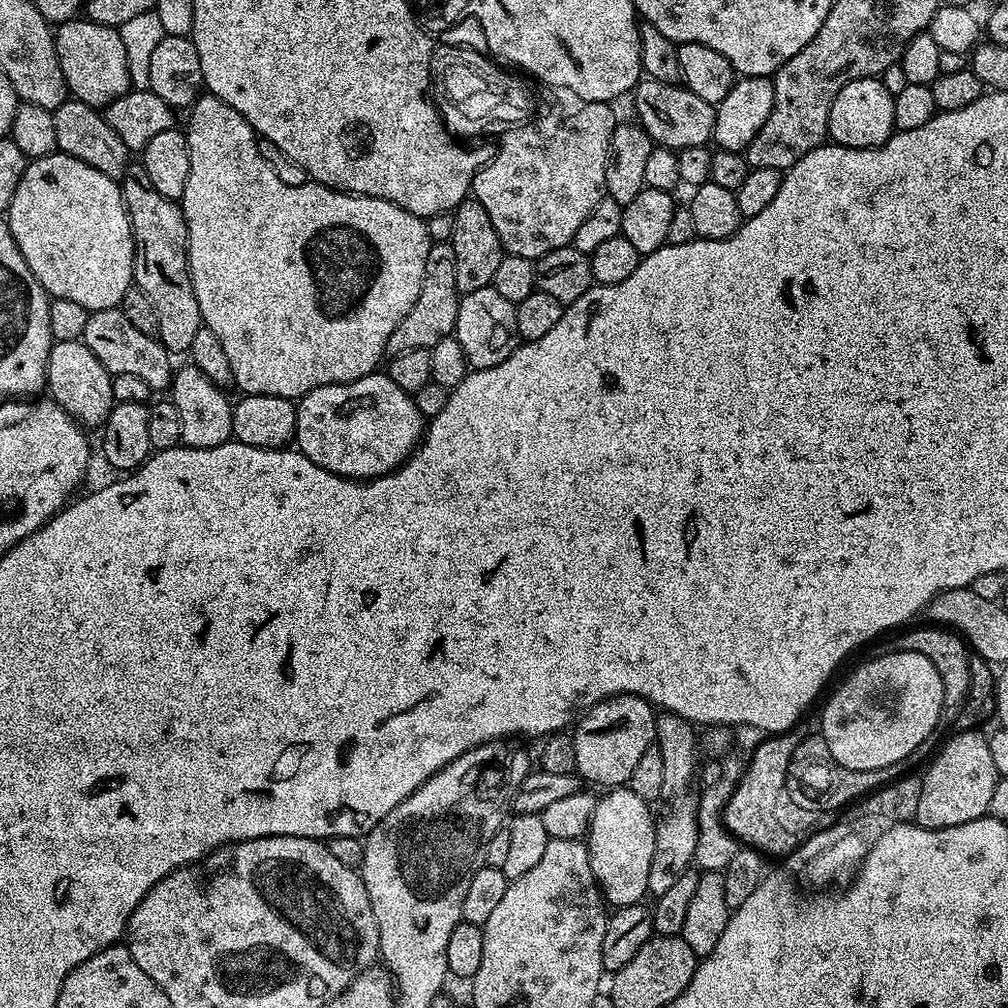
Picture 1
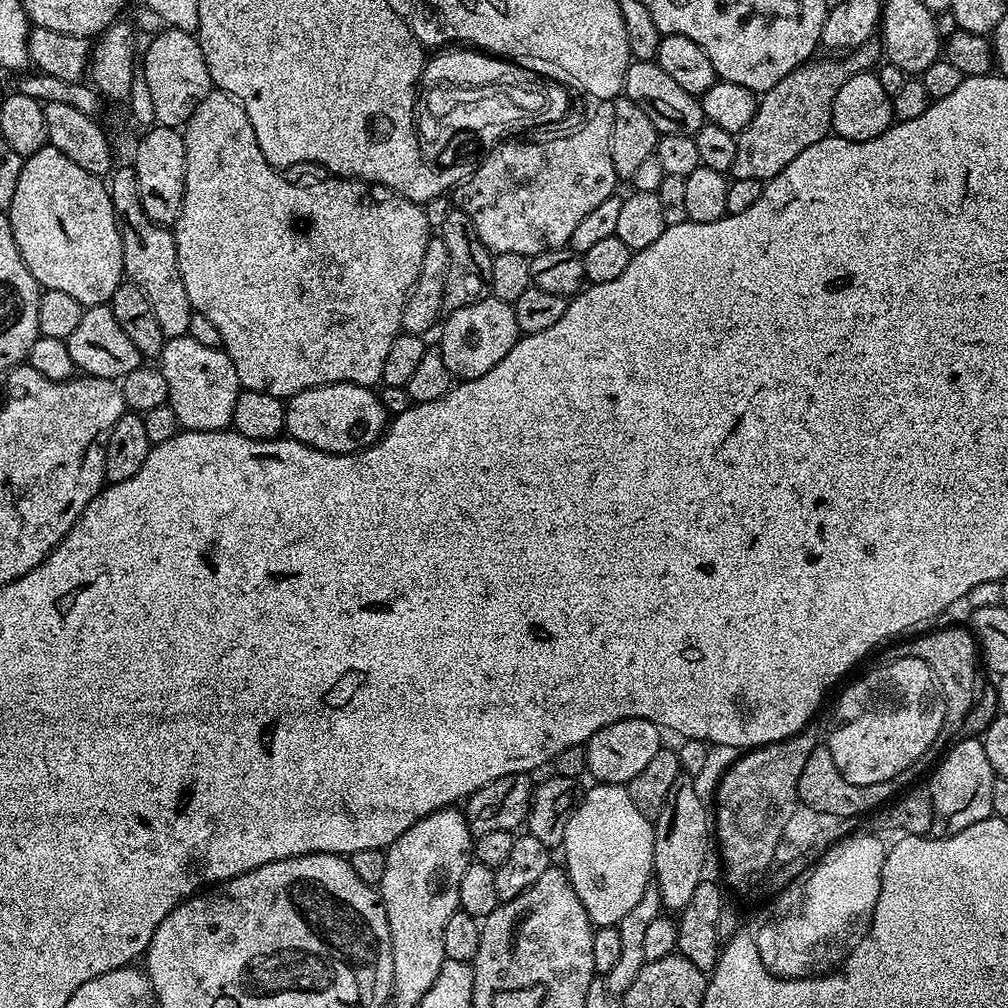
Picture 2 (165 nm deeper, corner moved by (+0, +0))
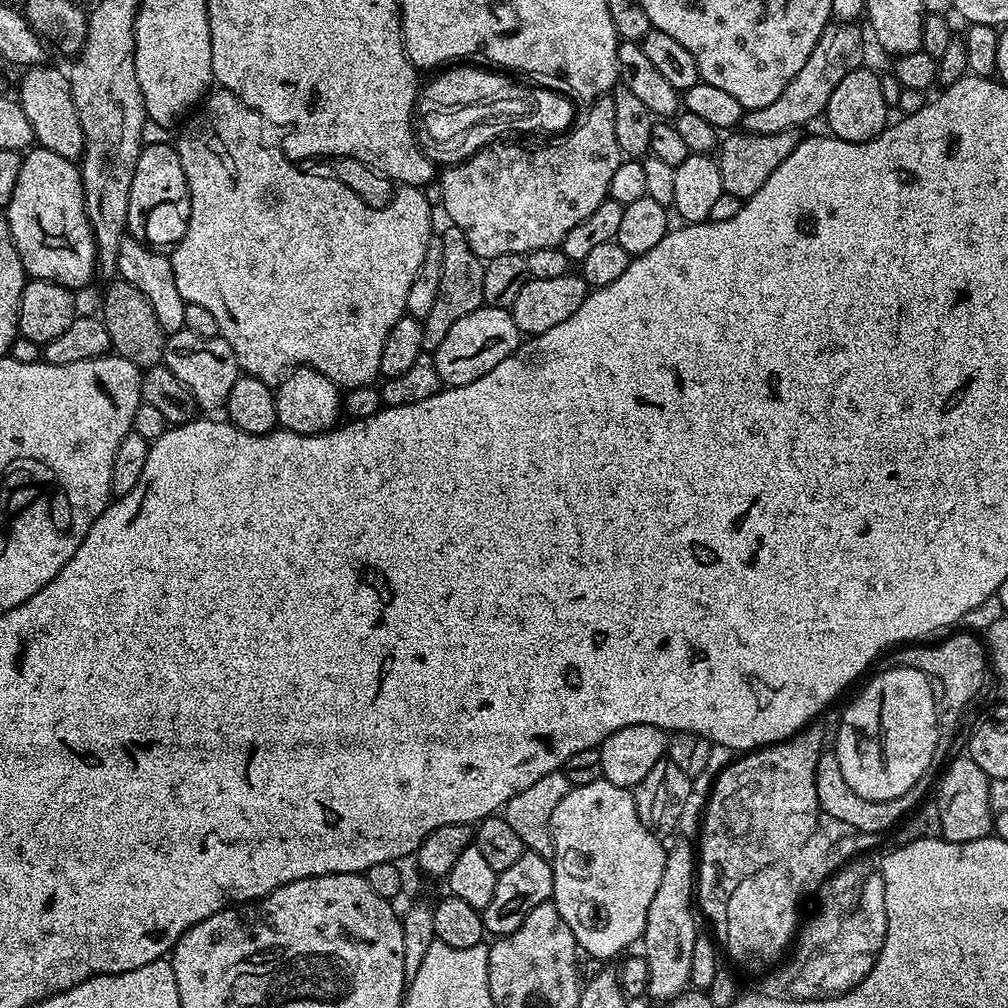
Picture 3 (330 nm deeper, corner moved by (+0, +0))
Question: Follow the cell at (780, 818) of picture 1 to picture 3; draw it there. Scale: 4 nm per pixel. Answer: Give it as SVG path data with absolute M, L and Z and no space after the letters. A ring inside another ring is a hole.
M813 722L788 740L779 740L765 748L743 753L734 760L734 768L728 764L717 774L712 784L716 795L707 798L705 803L704 825L700 828L696 860L694 900L699 915L708 919L712 927L711 935L723 955L728 955L732 960L748 956L749 962L756 968L775 965L772 956L780 960L785 955L780 944L793 943L802 923L800 907L804 899L808 895L811 897L836 869L843 868L849 860L869 851L869 833L856 832L846 826L846 822L838 822L838 818L830 818L830 814L825 812L818 816L806 840L788 838L782 830L784 802L798 802L798 794L816 793L814 774L818 770L818 758L825 751L820 744L820 735L820 728Z

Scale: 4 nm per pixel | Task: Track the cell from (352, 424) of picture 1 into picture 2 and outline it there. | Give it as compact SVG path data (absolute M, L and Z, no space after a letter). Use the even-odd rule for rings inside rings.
M327 384L287 397L284 427L293 440L323 452L359 452L384 435L390 417L379 395L361 384Z

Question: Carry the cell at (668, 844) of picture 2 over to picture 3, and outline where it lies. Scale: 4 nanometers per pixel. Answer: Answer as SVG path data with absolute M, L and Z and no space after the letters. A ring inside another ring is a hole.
M678 844L665 853L664 866L658 891L647 911L642 937L642 955L647 962L648 991L651 999L667 1002L681 994L689 985L690 959L694 942L700 935L694 909L696 852L686 844Z

